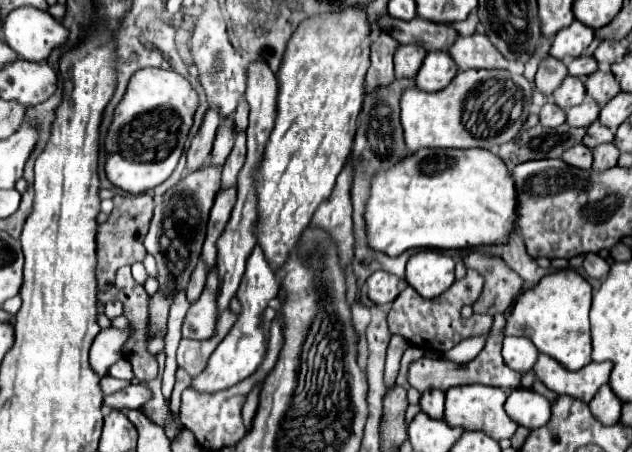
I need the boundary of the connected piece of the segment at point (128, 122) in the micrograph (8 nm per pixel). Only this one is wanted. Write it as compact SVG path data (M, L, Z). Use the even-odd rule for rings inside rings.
M162 68L138 70L114 112L114 120L106 136L108 180L132 194L140 194L162 184L174 172L184 152L196 108L198 92L178 72Z

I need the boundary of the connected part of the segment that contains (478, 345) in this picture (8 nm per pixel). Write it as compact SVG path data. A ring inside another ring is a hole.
M482 334L482 336L476 336L476 338L468 338L468 340L462 340L460 344L456 344L446 356L446 360L454 362L454 364L466 364L470 362L470 358L474 358L474 354L478 354L478 350L484 348L484 342L486 342L488 334Z

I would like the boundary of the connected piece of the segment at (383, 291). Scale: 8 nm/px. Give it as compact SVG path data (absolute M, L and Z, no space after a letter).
M382 270L374 272L366 282L368 284L368 298L378 306L394 302L394 298L400 294L398 282L400 282L400 278L390 272L382 272Z

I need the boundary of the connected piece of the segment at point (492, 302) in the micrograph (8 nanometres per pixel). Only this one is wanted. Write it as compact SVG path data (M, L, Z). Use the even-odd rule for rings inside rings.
M470 252L464 258L466 268L474 268L486 278L486 286L472 306L474 312L488 312L490 316L506 312L522 292L522 278L498 256L488 252Z

